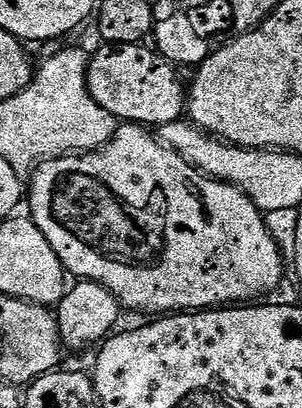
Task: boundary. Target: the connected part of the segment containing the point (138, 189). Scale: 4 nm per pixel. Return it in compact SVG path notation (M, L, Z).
M121 124L110 136L104 146L88 152L78 152L63 158L46 158L32 171L27 182L27 206L29 202L28 217L47 236L47 244L55 248L55 256L65 265L66 271L74 279L86 282L98 282L103 288L107 288L121 303L126 311L146 310L149 316L165 316L170 312L196 312L198 310L212 310L225 308L230 304L249 304L260 294L269 294L281 286L285 278L285 262L281 259L281 250L269 231L269 226L264 222L263 212L248 196L239 188L235 188L226 182L220 182L218 178L209 178L201 173L183 156L179 156L171 148L167 148L146 127L136 124Z

